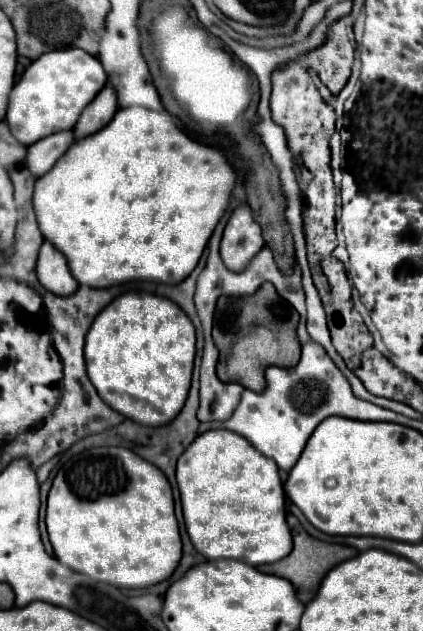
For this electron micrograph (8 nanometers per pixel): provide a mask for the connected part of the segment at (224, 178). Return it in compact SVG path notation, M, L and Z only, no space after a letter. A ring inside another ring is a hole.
M130 106L130 108L120 108L116 112L116 116L110 120L110 124L104 126L98 134L92 134L88 138L74 142L70 146L70 150L66 150L66 154L54 164L54 168L36 180L34 212L36 212L38 228L42 230L44 240L54 242L54 246L58 246L58 250L62 250L66 254L66 260L70 262L70 272L74 274L74 278L80 286L110 288L110 286L132 282L132 280L152 280L152 282L162 282L162 284L174 286L174 284L180 284L196 268L196 264L202 256L202 250L204 250L208 238L212 236L214 226L218 224L220 216L224 214L224 210L228 206L228 198L230 198L230 190L234 188L234 182L236 182L236 174L228 166L228 162L224 160L220 150L208 148L204 144L190 140L168 116L164 116L160 112L146 110L140 106Z

